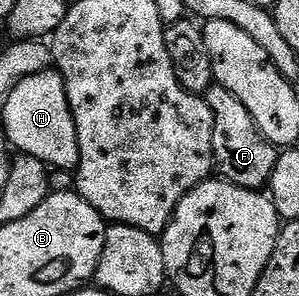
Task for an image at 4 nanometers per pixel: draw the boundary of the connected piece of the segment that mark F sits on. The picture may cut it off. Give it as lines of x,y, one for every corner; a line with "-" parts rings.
214,83
203,99
211,106
211,114
215,118
215,138
213,139
213,163
216,171
224,179
244,188
264,189
268,185
271,174
275,170
278,149
263,138
263,134
255,126
251,114
247,114
247,106
231,94
221,84

